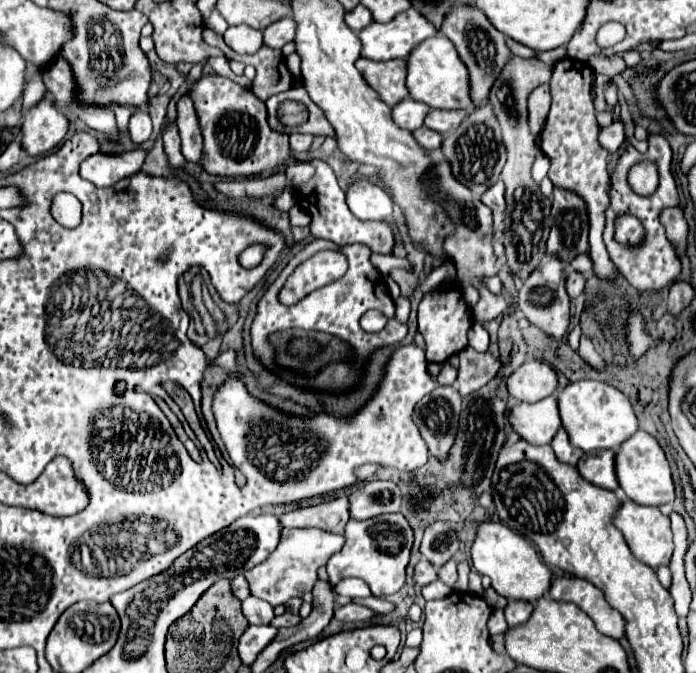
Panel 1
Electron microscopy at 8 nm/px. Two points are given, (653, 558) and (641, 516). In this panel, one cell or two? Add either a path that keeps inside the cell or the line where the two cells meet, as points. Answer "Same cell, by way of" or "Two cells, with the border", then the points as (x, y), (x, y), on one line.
Same cell, by way of (641, 536)

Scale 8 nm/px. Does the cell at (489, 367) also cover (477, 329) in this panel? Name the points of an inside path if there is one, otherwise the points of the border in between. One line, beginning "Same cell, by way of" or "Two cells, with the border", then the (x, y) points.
Two cells, with the border (468, 345), (471, 346), (474, 350), (476, 350), (476, 352), (484, 353), (488, 351)

